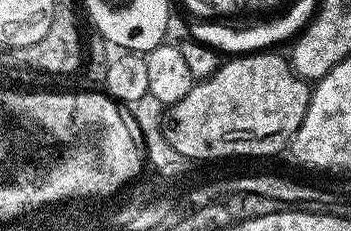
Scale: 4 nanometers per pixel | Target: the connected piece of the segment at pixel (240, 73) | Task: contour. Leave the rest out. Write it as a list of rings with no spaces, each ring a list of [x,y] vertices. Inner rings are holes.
[[[256,52],[244,53],[238,56],[228,57],[224,66],[219,66],[207,79],[196,81],[189,92],[185,92],[185,96],[181,96],[181,100],[177,100],[170,106],[165,114],[165,135],[172,145],[172,148],[179,154],[180,159],[187,158],[271,158],[274,154],[279,154],[288,149],[291,145],[291,139],[295,137],[297,128],[301,128],[301,120],[305,120],[305,112],[309,108],[309,100],[311,99],[312,87],[304,80],[295,75],[295,69],[291,66],[290,61],[286,57],[283,58],[275,52]]]

